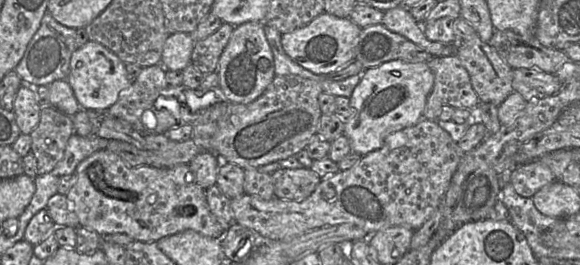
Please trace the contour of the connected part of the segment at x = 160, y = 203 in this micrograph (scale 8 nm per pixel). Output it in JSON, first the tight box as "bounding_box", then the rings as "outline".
{"bounding_box":[66,150,228,243],"outline":[[[99,150],[78,164],[75,175],[76,182],[66,197],[79,218],[79,227],[94,230],[101,236],[120,233],[132,237],[135,241],[151,243],[190,229],[215,240],[222,240],[228,230],[211,212],[206,190],[194,181],[188,164],[172,168],[129,167],[118,155]]]}

